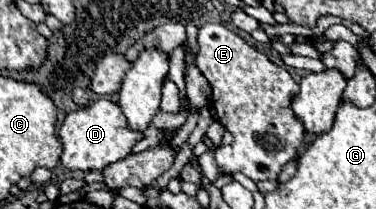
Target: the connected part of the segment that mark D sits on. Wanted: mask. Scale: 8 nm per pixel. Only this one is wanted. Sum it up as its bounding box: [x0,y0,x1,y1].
[59,99,143,171]

